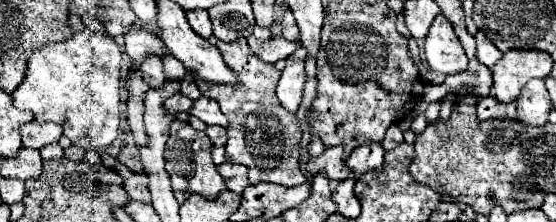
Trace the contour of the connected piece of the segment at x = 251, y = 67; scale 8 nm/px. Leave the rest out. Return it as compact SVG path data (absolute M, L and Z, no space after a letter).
M236 39L232 43L218 41L216 47L224 55L226 65L240 75L240 85L216 85L196 77L196 83L202 95L212 97L222 107L222 113L228 117L228 143L226 153L230 163L242 163L248 167L250 183L278 183L284 187L302 185L306 181L304 173L298 167L298 149L300 149L300 125L294 113L282 109L276 99L276 85L280 71L274 65L260 61L248 47L246 39Z

